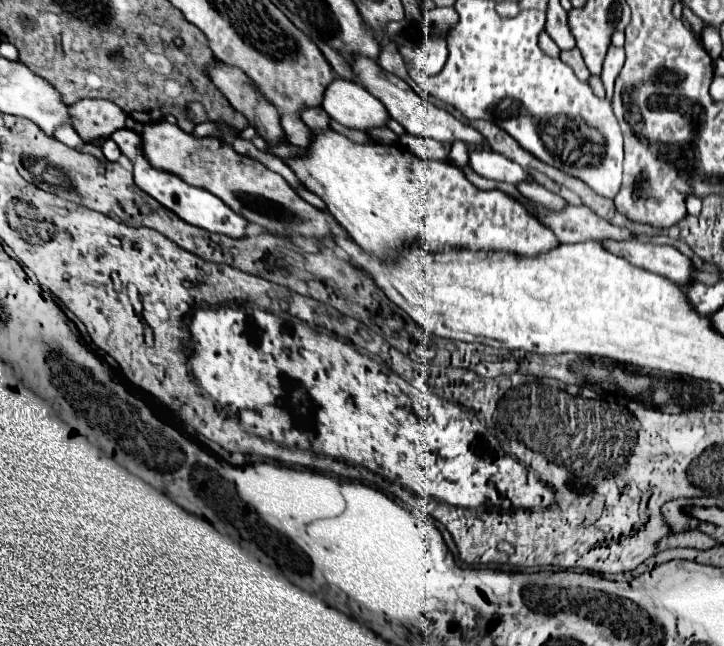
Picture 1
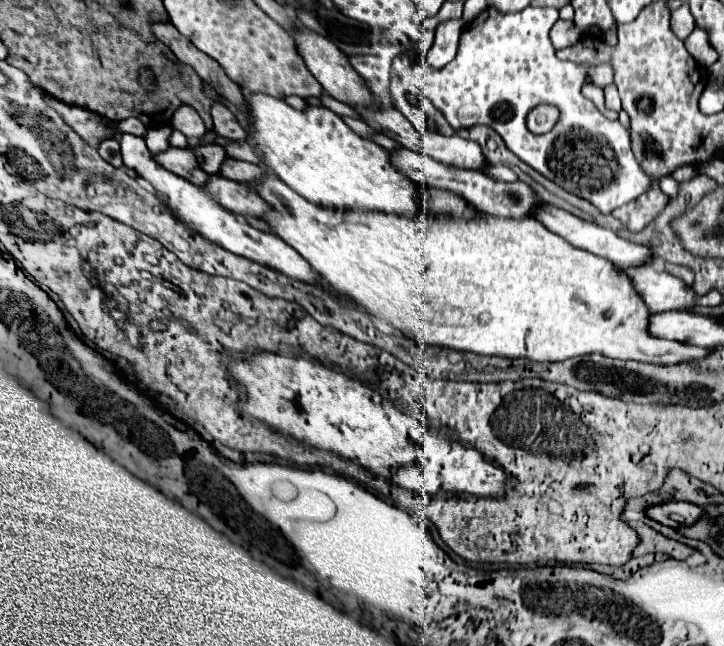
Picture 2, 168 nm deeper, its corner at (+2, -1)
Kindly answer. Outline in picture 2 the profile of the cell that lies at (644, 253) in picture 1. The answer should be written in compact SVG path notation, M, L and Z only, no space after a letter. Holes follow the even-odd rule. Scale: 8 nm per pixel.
M542 201L542 205L536 203L536 209L532 209L532 217L534 217L536 221L540 221L544 227L548 227L552 233L564 237L564 239L566 239L568 243L572 243L574 247L580 247L580 249L584 249L584 251L590 251L590 253L598 255L598 257L604 257L604 259L608 259L608 261L612 261L612 263L616 263L616 265L620 265L620 267L644 265L644 263L648 263L648 259L652 257L652 253L646 249L646 245L636 245L636 243L632 243L632 241L626 241L626 239L614 235L614 231L610 231L610 229L604 229L604 227L600 227L600 225L596 225L596 223L582 221L582 219L574 217L572 213L562 211L562 209L558 209L558 207L554 207L554 205L548 205L548 203L544 203L544 201Z

